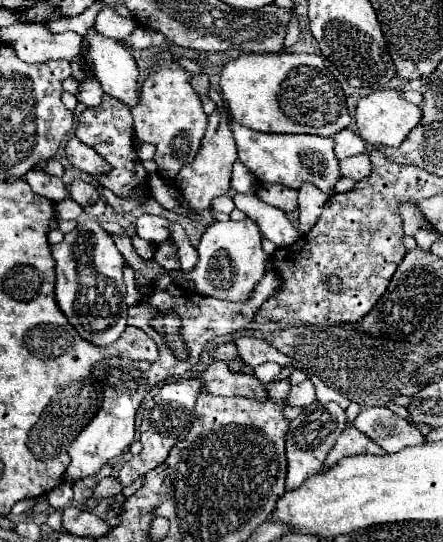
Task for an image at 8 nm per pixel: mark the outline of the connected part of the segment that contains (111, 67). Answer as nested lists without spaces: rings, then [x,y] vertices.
[[[90,29],[86,33],[84,41],[82,41],[82,53],[84,53],[86,61],[90,63],[90,69],[92,69],[94,77],[100,81],[100,85],[102,85],[102,89],[104,89],[106,95],[122,101],[130,109],[138,105],[138,101],[140,101],[140,95],[138,95],[138,89],[136,89],[138,67],[136,67],[134,57],[130,55],[130,51],[120,41],[108,39],[104,35],[98,35],[94,29]]]

